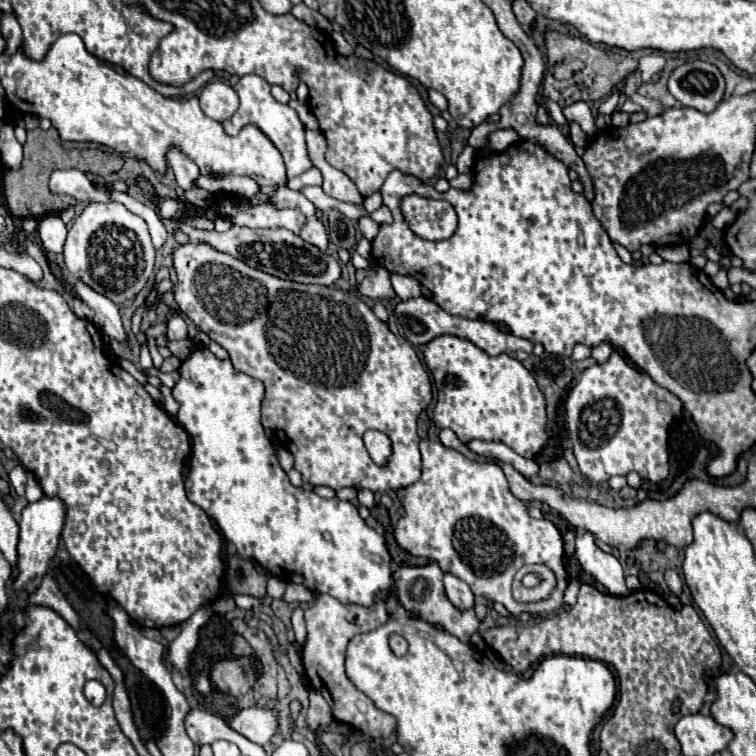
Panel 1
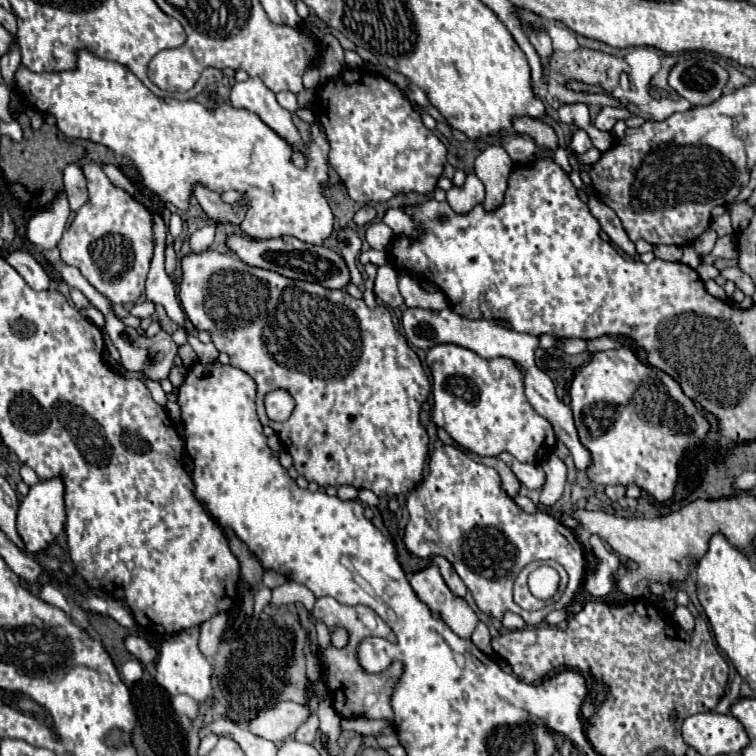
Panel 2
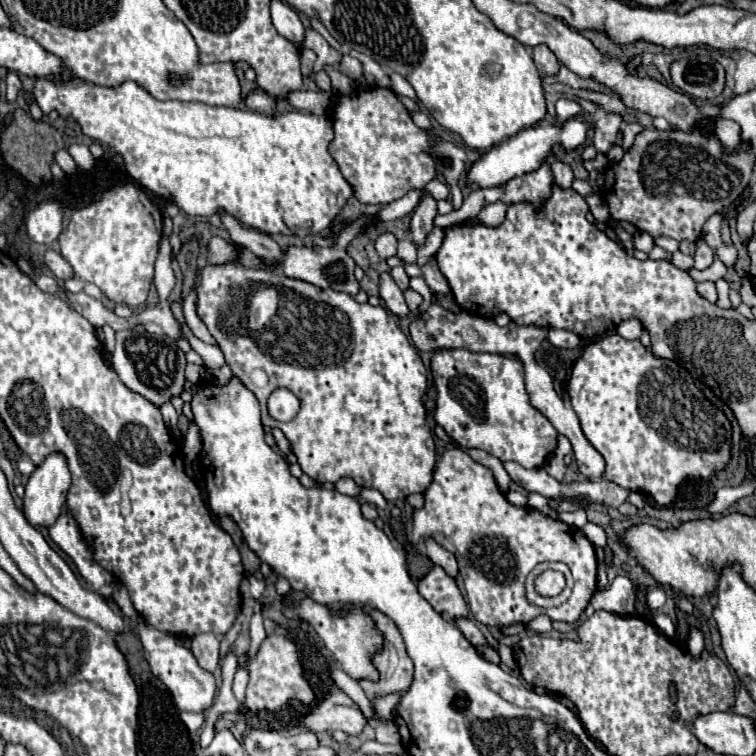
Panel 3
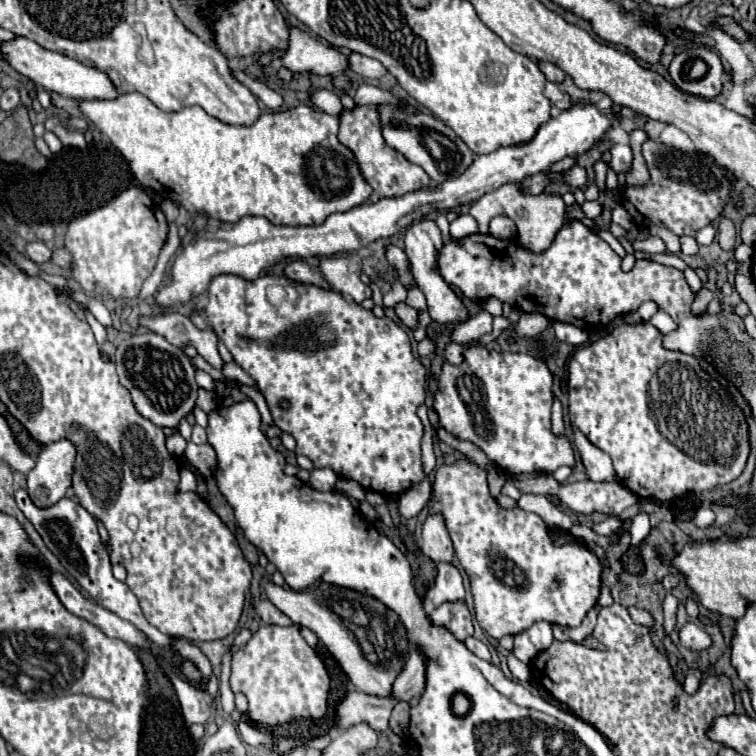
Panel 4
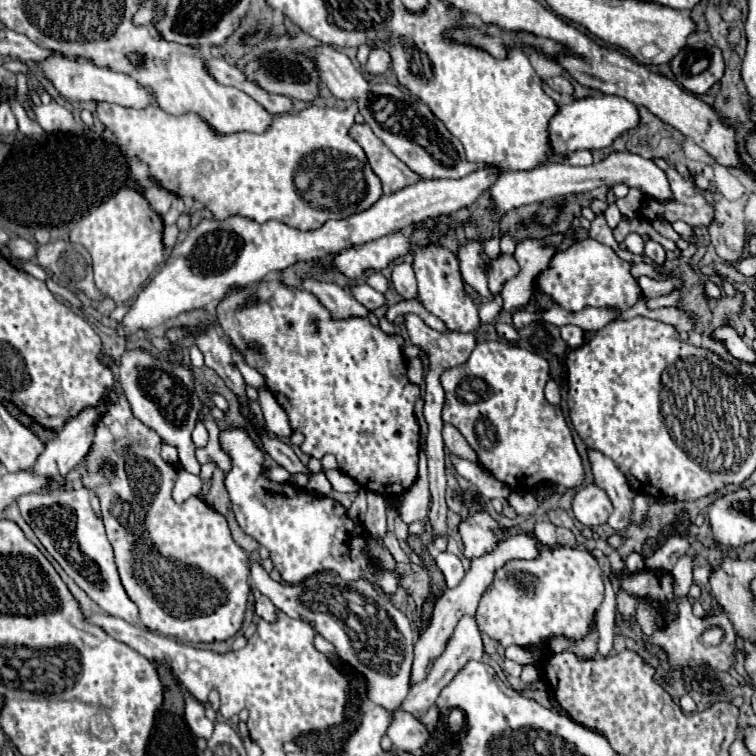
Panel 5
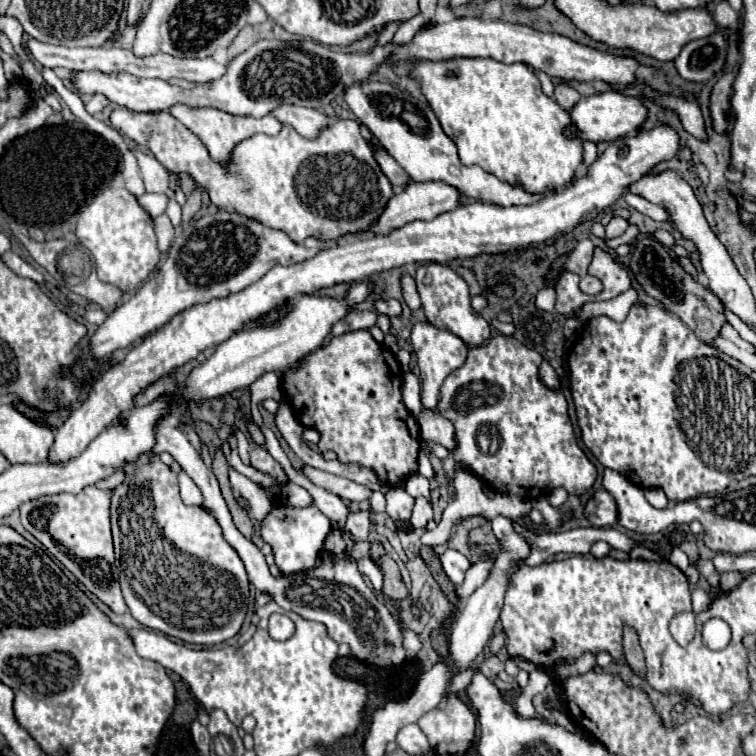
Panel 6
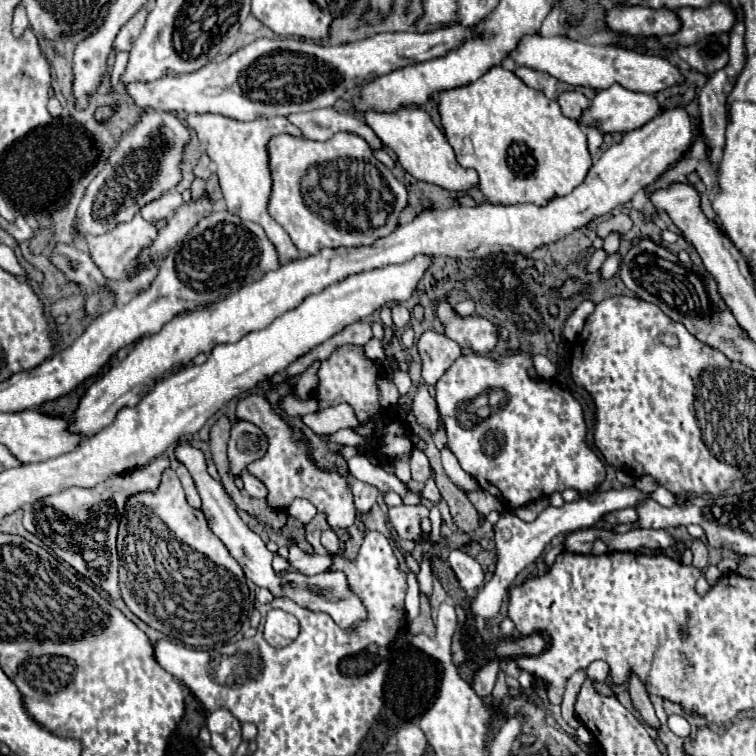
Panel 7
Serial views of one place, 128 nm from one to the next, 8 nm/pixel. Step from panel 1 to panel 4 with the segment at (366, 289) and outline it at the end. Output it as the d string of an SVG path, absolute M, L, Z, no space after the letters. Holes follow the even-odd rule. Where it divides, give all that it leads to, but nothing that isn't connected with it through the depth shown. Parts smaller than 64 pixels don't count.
M398 302L398 304L394 306L394 312L396 312L396 316L398 316L408 328L414 328L414 326L416 326L418 314L416 314L416 310L410 308L406 302Z

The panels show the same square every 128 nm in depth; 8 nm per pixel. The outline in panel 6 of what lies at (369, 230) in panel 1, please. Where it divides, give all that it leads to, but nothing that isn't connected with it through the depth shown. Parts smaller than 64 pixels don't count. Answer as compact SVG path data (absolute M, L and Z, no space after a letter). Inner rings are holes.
M402 274L402 296L404 296L404 302L408 304L410 310L418 310L420 308L420 298L418 298L418 292L416 292L416 282L410 274Z

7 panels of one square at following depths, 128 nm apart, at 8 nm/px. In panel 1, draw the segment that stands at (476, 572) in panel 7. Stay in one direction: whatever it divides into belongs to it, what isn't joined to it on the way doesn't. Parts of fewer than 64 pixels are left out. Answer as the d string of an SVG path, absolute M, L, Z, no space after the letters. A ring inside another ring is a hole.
M428 564L428 566L400 566L392 574L392 578L394 578L394 592L398 596L398 602L406 608L406 612L416 614L416 618L420 618L424 622L432 622L434 626L444 628L446 632L450 632L452 636L456 636L460 642L468 642L470 636L478 630L478 618L476 618L474 610L460 612L458 608L454 608L450 604L450 600L446 598L446 592L444 592L442 576L444 576L444 572L440 570L438 564Z

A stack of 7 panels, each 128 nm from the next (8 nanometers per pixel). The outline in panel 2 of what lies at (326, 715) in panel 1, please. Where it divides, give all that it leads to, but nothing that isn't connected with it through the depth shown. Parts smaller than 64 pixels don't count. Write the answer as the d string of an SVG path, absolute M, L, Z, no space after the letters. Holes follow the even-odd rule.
M312 712L312 714L308 716L308 720L306 720L306 722L304 722L304 724L298 728L296 738L298 738L300 742L310 744L310 742L314 740L316 732L318 732L318 714L316 714L316 712Z

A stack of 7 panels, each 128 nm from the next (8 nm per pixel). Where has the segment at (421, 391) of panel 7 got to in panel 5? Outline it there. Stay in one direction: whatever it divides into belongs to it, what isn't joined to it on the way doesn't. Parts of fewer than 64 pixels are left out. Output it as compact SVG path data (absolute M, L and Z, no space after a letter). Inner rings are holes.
M446 424L444 430L442 430L442 438L444 438L444 446L446 446L452 454L456 454L456 456L460 456L460 458L464 458L464 460L470 460L470 462L474 462L474 464L478 464L476 452L474 452L472 446L464 440L464 436L460 434L460 430L456 430L456 428L452 428L450 424Z

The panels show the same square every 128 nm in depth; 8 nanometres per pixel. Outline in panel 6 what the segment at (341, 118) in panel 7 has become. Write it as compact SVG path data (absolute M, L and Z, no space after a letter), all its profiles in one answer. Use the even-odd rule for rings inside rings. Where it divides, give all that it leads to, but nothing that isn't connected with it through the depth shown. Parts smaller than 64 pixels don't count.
M282 104L272 112L274 118L278 118L282 124L292 124L296 132L302 136L314 138L318 132L328 124L328 116L324 116L318 110L312 108L302 108L302 106L292 106L292 104Z

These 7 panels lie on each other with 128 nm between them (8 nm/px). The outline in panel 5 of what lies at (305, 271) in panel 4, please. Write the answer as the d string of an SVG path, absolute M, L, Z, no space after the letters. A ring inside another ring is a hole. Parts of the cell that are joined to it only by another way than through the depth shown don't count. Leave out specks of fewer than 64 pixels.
M304 276L302 278L302 288L312 292L320 300L320 304L324 308L328 308L330 314L336 316L336 318L368 316L368 310L360 302L356 302L346 290L342 290L336 284L320 282L320 280L314 280L312 276Z

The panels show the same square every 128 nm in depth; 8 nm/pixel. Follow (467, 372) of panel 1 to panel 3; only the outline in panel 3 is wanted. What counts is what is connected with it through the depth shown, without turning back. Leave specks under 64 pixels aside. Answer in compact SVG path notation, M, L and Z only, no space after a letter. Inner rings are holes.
M436 350L432 356L432 376L438 394L434 420L462 448L478 448L502 462L514 460L524 468L544 466L556 450L558 432L544 414L530 406L520 360L502 354Z

